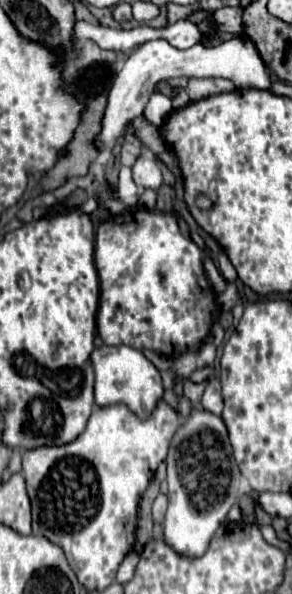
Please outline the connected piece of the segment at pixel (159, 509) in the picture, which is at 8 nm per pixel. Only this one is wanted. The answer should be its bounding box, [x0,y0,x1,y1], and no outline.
[153,494,167,524]

